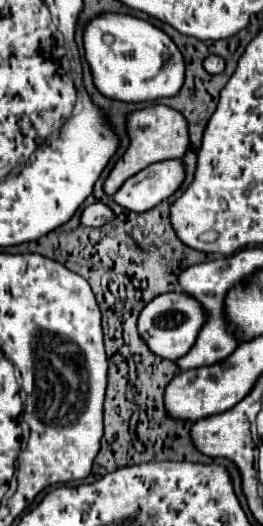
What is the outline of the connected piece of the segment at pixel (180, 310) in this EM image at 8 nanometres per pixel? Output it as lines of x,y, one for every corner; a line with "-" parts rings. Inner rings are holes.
166,293
160,295
156,299
152,299
138,315
138,333
142,337
142,341
148,345
148,349
164,359
172,359
176,361
178,357
186,355
190,351
190,347
194,345
196,337
198,337
198,329
204,323
204,313
202,307
198,305
198,301
194,301
190,295
186,293

